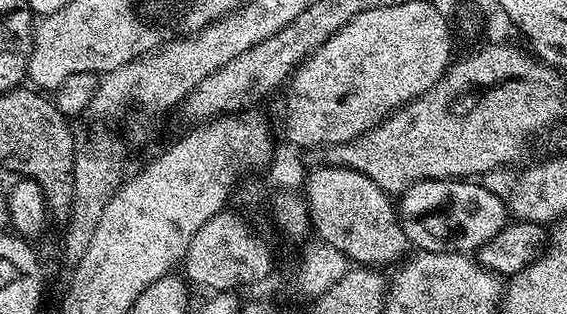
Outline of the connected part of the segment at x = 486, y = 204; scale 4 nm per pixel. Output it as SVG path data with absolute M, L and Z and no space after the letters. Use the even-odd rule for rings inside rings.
M429 180L413 182L398 198L398 217L400 227L406 232L409 243L417 251L429 254L449 252L475 252L486 240L495 236L509 221L510 214L506 202L492 190L479 186L476 180Z

